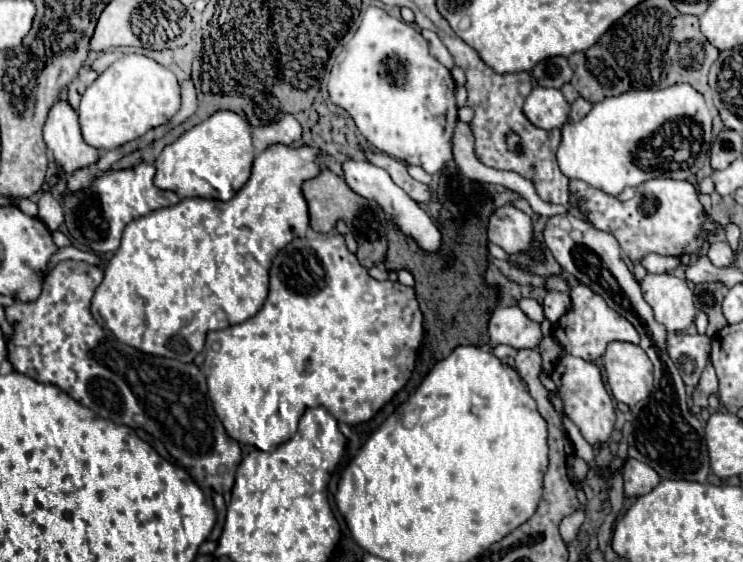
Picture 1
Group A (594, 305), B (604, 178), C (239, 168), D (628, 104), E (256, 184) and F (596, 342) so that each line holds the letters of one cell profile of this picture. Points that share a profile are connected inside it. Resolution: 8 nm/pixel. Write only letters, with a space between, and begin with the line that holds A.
A F
B D
C
E

